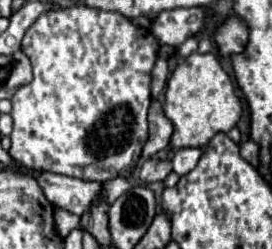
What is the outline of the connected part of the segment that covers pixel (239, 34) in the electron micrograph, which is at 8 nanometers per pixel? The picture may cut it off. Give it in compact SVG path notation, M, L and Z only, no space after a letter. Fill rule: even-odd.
M232 16L232 18L226 18L214 32L214 40L216 40L216 46L220 50L222 56L232 56L232 54L238 54L242 52L242 48L246 46L246 40L248 40L248 32L246 32L246 24Z

